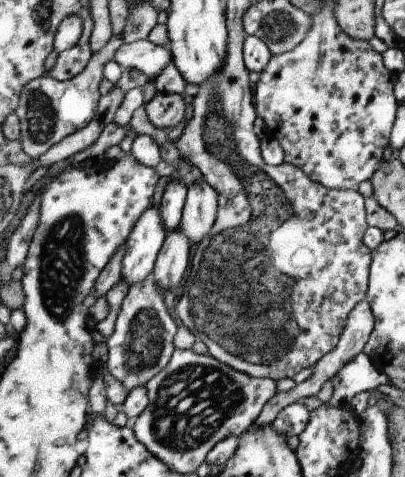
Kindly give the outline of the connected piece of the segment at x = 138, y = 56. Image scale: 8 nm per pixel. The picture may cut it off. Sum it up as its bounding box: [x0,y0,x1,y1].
[113,39,173,78]

